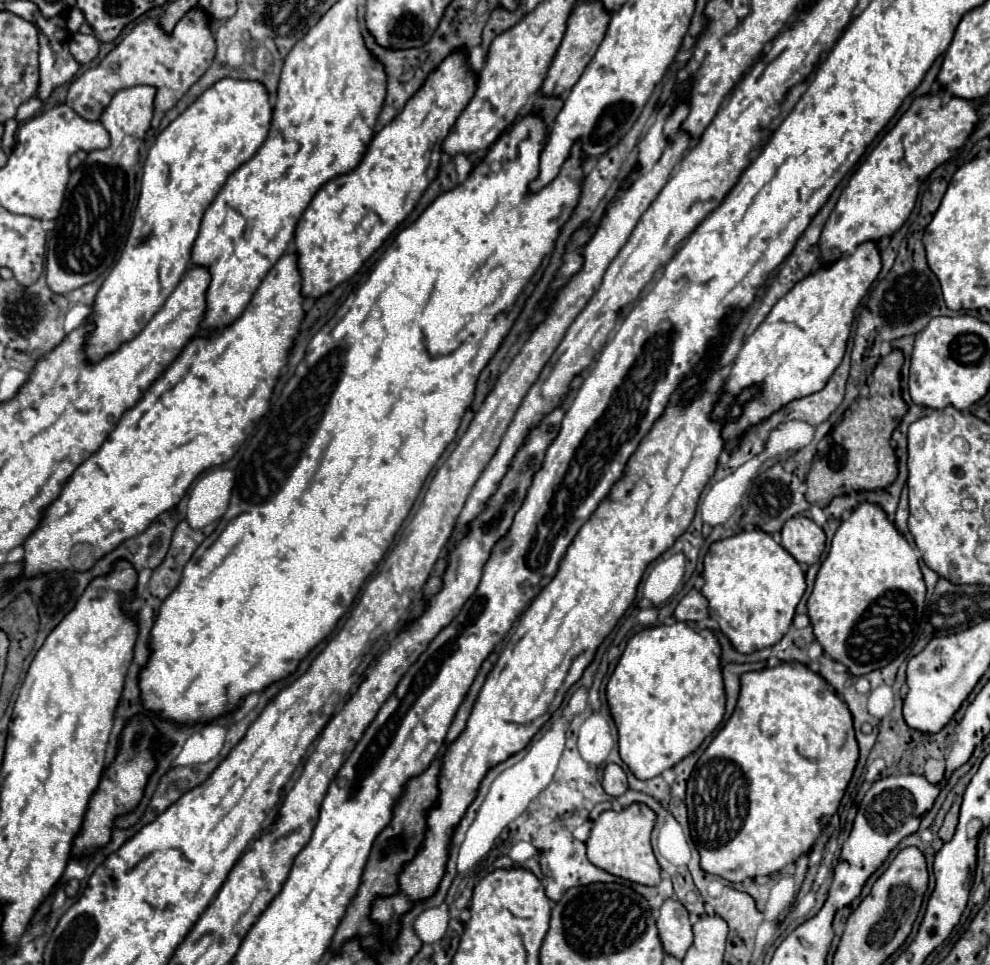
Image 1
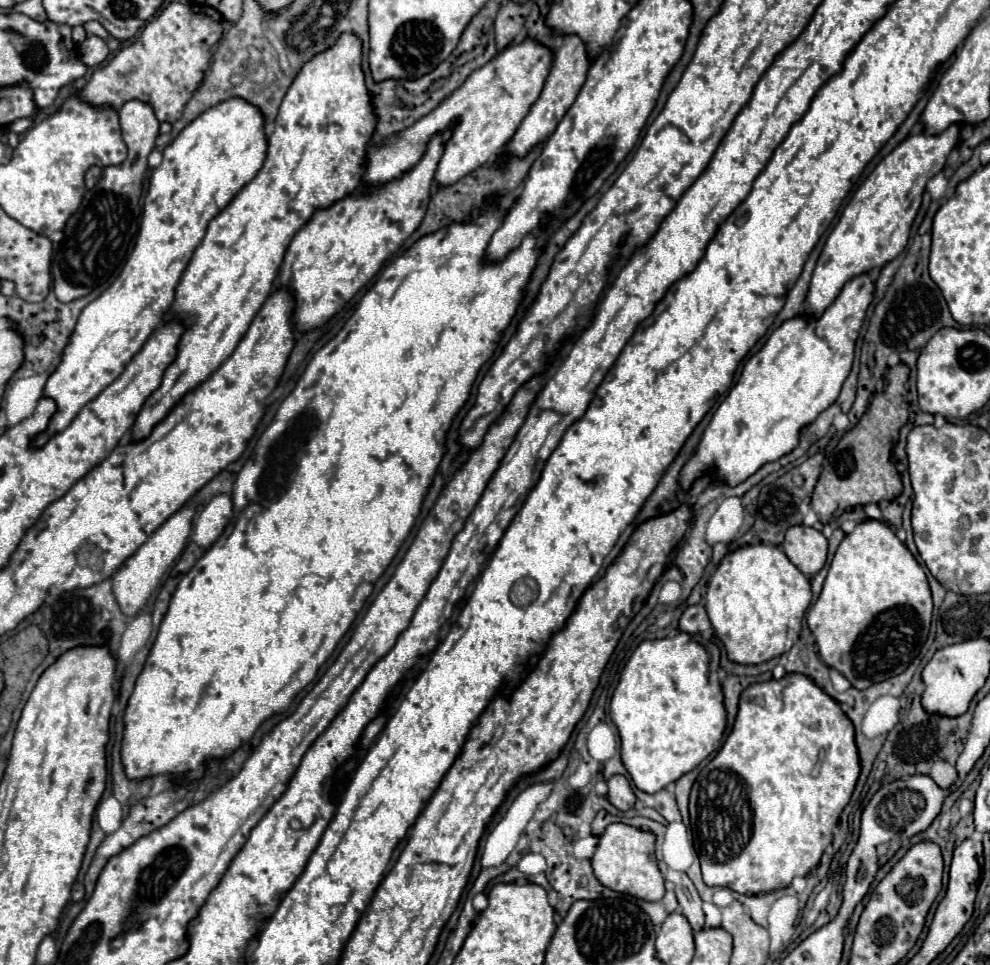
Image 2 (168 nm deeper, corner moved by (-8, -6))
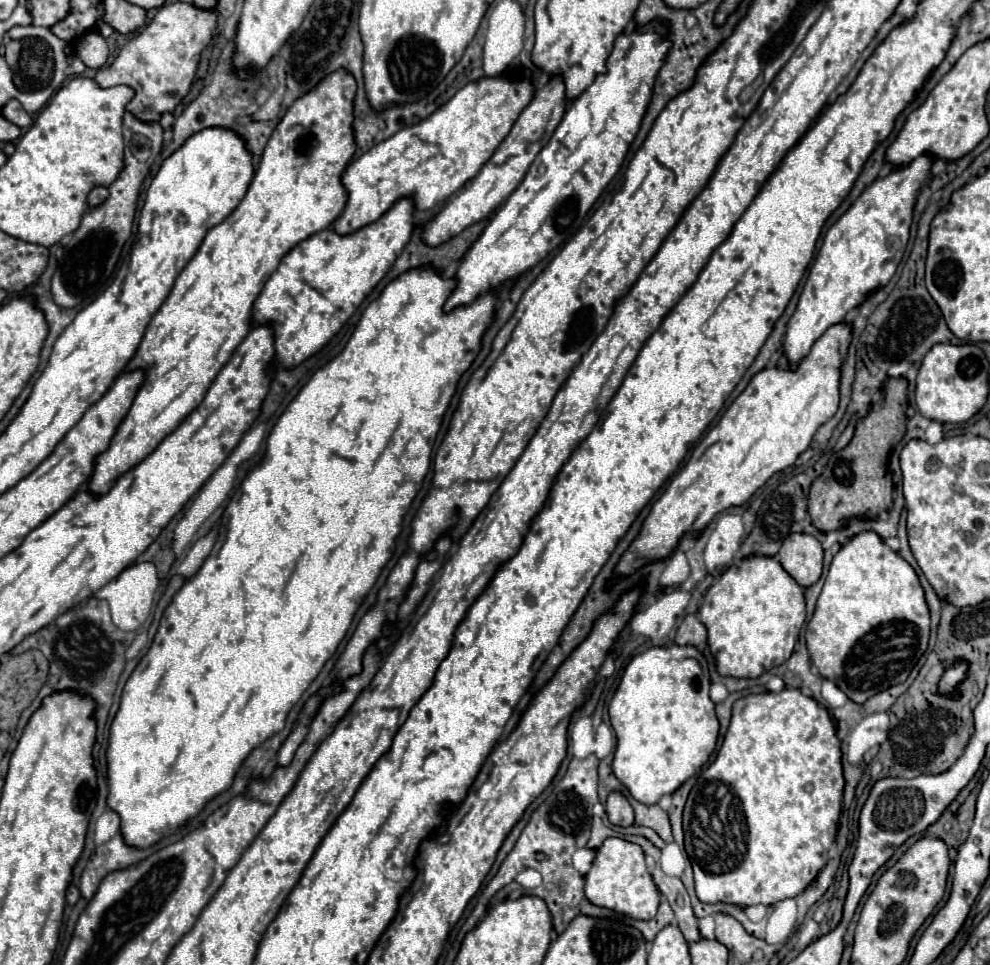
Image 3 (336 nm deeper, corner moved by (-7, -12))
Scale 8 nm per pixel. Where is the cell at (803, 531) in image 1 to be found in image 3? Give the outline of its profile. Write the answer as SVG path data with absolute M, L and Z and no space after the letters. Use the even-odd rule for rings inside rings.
M805 533L789 535L779 551L779 563L801 585L809 587L819 581L823 571L823 547Z

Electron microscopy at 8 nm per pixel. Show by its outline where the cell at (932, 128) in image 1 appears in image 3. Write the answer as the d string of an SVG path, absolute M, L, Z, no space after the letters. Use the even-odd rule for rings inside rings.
M917 157L911 165L893 169L887 177L877 179L859 199L829 227L817 251L815 263L805 281L797 309L787 323L781 351L791 369L797 369L801 359L811 351L813 343L837 323L843 323L847 311L861 305L865 297L885 287L897 271L909 241L909 227L917 191L929 177L933 159Z

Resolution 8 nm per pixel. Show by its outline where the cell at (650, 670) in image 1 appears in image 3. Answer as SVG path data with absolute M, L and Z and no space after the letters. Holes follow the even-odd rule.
M673 645L673 647L651 647L645 653L633 657L629 661L629 665L625 667L621 683L619 683L615 695L613 695L611 703L609 703L609 717L611 717L611 725L615 729L615 735L617 735L617 749L615 749L615 757L613 757L611 767L613 767L615 777L629 789L631 797L637 799L639 803L643 803L643 805L655 805L655 803L659 803L659 799L663 795L669 795L669 793L677 791L693 773L697 773L709 761L711 753L715 751L715 743L717 743L717 735L719 735L719 721L715 717L715 705L709 699L709 685L711 685L709 675L701 669L699 661L691 659L691 657L685 657L685 649L677 647L677 645Z

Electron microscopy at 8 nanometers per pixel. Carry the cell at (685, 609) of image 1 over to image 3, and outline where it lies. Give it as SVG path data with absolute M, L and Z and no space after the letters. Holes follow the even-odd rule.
M687 615L675 635L675 643L677 645L691 645L697 647L701 643L707 641L707 629L703 627L703 623L699 621L697 615Z

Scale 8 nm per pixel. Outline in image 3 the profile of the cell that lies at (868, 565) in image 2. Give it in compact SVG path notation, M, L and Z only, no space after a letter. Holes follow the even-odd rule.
M865 531L855 535L833 557L815 613L805 629L805 643L819 675L833 681L851 701L865 703L887 687L903 683L925 653L927 641L929 609L913 567L899 553L891 551L877 533Z

